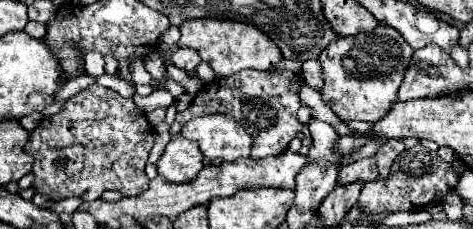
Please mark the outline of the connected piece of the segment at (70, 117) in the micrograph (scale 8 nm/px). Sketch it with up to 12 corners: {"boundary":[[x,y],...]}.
{"boundary":[[101,85],[43,119],[25,151],[51,201],[149,189],[153,131]]}

